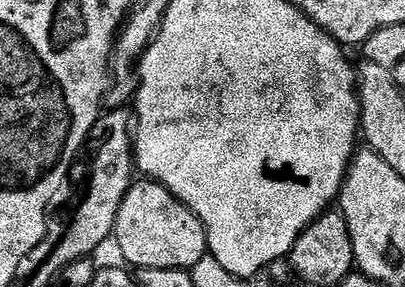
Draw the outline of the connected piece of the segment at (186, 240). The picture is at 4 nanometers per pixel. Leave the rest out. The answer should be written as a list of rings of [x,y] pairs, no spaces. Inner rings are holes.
[[[151,180],[133,181],[126,192],[122,208],[118,208],[114,242],[120,245],[120,254],[129,262],[127,265],[140,270],[178,268],[191,271],[192,266],[208,254],[208,237],[198,216],[160,182]]]

